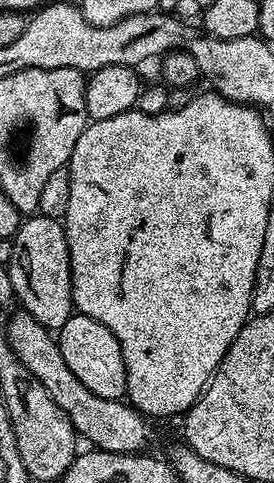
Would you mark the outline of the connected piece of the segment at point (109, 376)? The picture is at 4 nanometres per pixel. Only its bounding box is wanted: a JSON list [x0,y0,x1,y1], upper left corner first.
[56,314,126,399]

